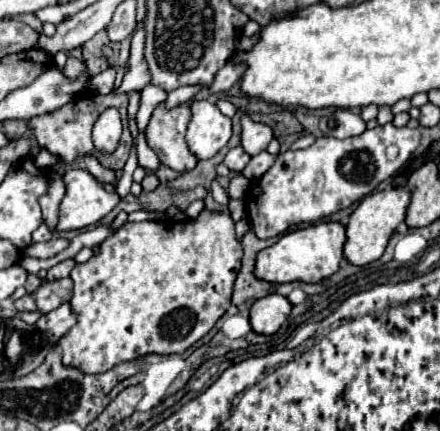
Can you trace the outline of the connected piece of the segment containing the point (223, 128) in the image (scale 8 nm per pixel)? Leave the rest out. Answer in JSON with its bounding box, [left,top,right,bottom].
[187,100,231,160]

